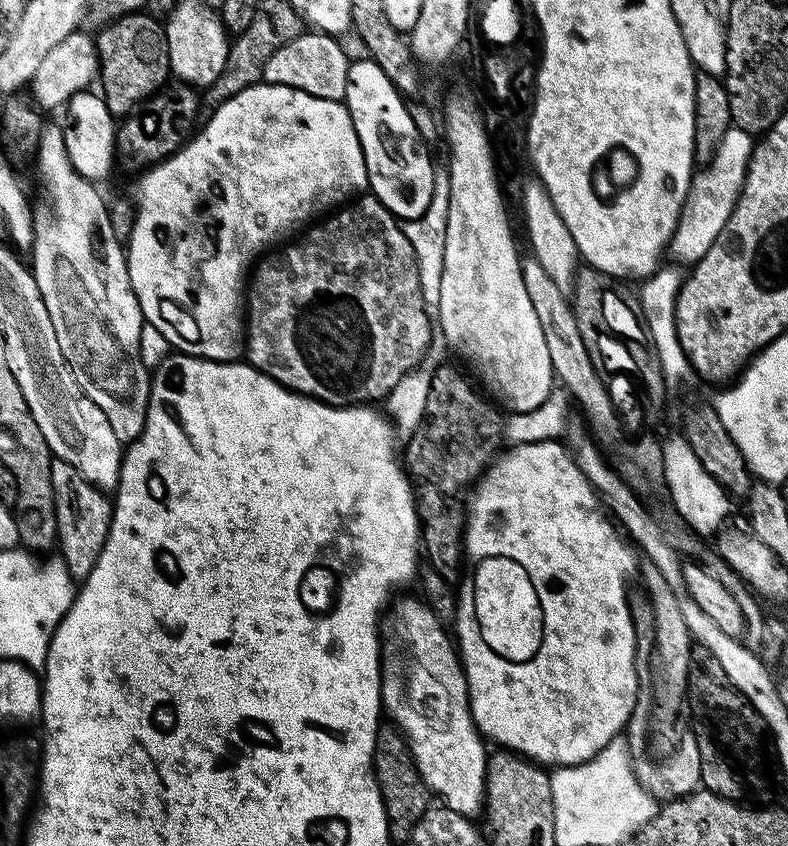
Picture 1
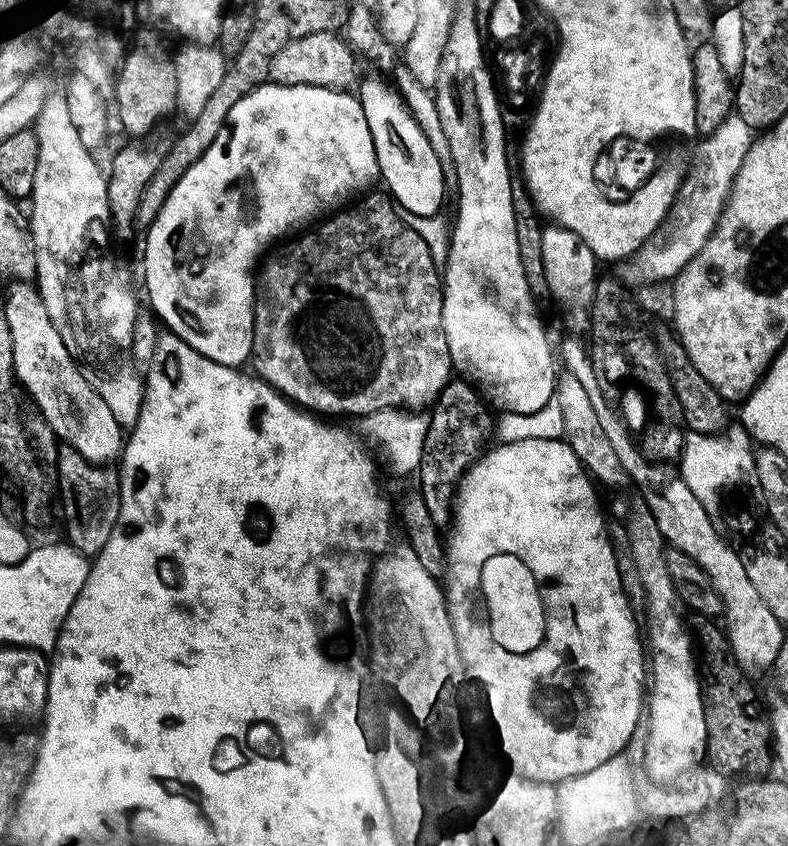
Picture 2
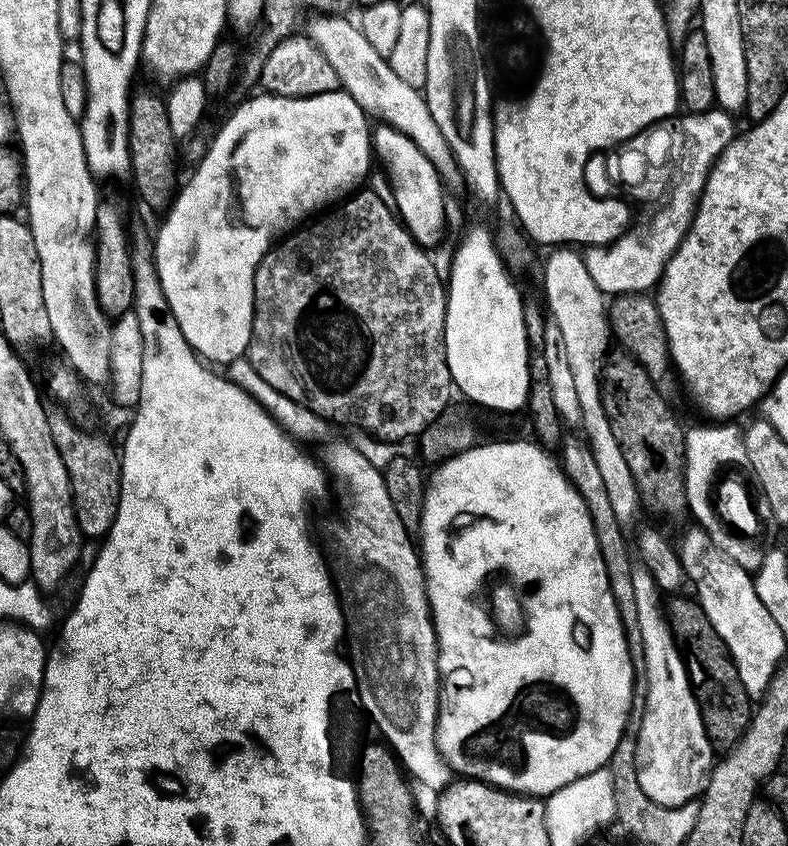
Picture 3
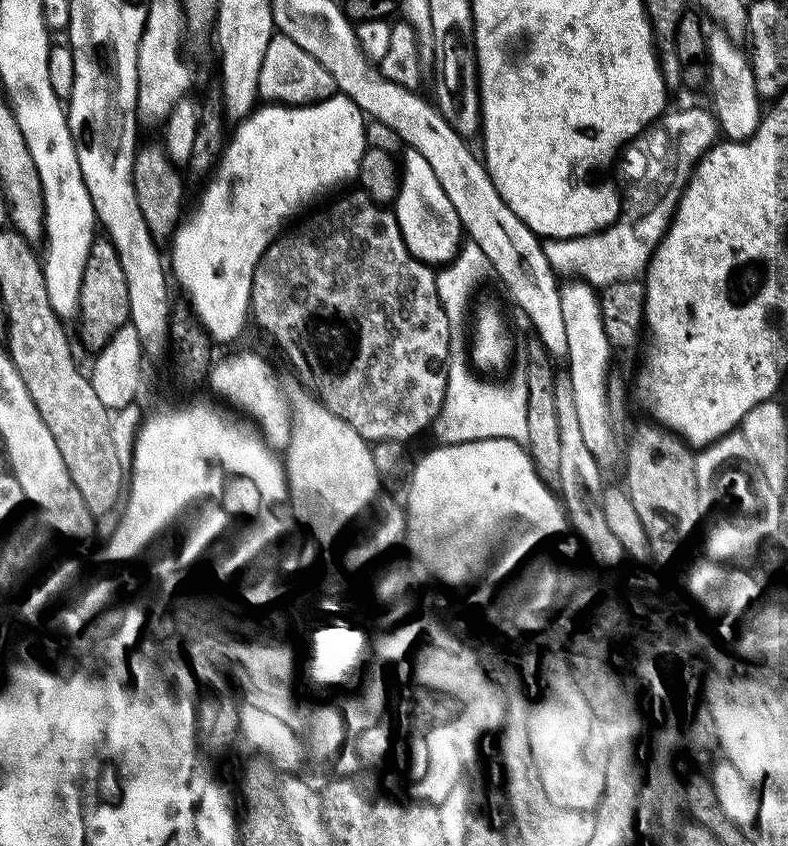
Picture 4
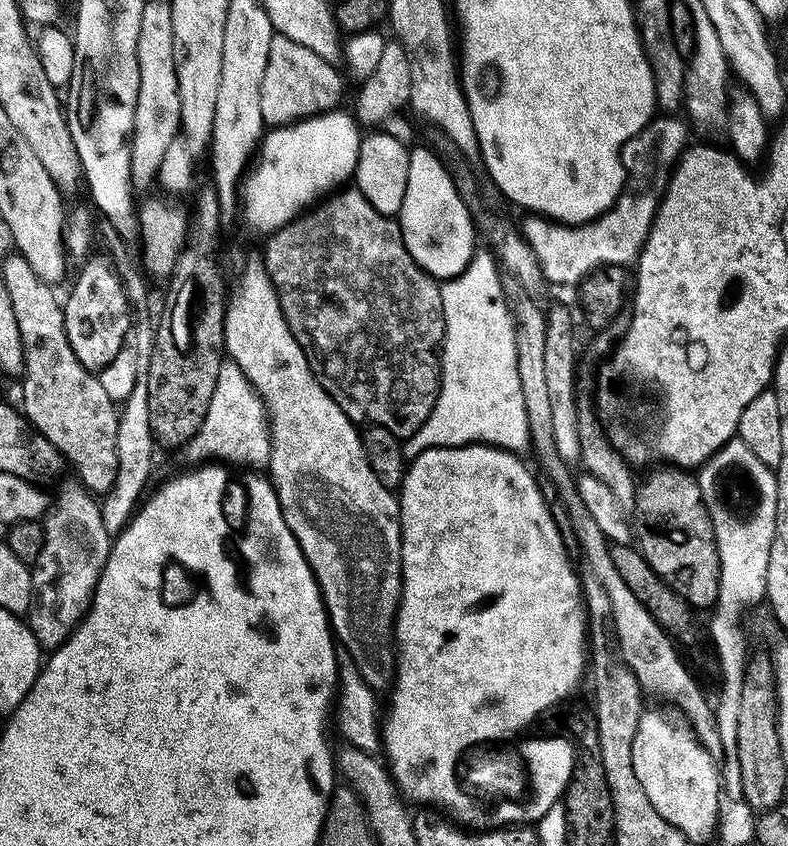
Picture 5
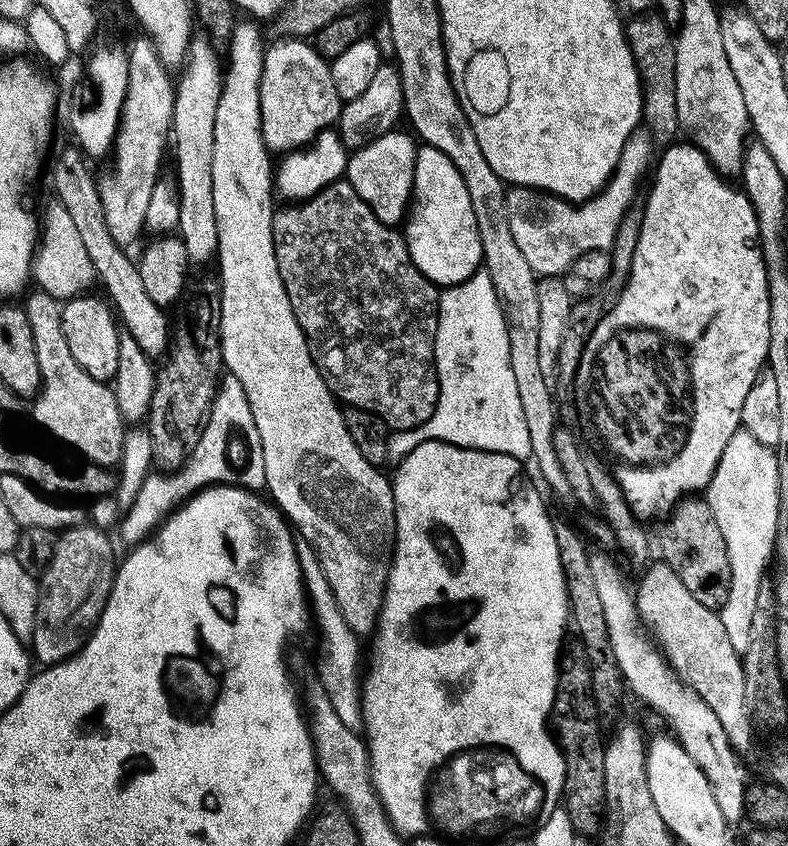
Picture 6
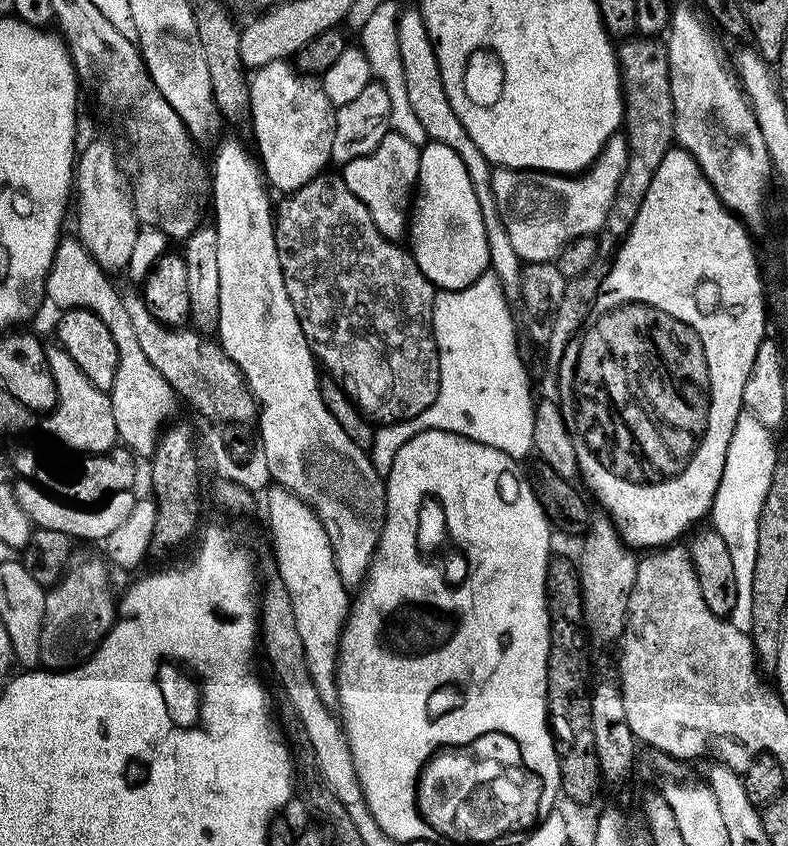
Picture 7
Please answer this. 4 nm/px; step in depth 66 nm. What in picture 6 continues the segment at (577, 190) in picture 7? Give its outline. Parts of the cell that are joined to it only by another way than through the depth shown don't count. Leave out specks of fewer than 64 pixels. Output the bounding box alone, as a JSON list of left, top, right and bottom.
[505,134,654,277]

